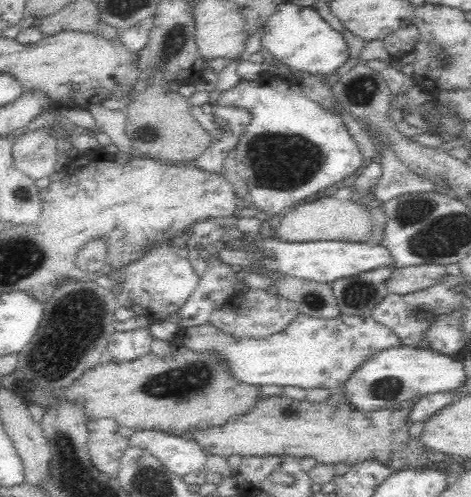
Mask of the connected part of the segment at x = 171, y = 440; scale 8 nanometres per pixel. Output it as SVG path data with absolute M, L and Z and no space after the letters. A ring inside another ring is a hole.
M158 429L134 431L133 434L127 437L127 441L129 447L145 450L160 462L166 470L180 478L202 470L206 460L207 452L192 438L179 437Z

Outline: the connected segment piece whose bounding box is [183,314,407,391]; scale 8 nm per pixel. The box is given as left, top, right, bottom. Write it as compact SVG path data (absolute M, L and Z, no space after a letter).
M342 314L339 318L332 319L316 319L298 315L284 330L276 334L266 338L244 338L243 340L235 340L207 323L198 327L186 327L183 340L184 344L194 347L194 349L207 349L208 347L218 349L224 357L230 359L230 365L234 367L236 377L246 383L276 384L283 387L299 386L304 389L324 387L330 391L344 386L368 360L372 360L380 352L407 345L402 343L402 339L390 327L376 322L372 317L348 314Z

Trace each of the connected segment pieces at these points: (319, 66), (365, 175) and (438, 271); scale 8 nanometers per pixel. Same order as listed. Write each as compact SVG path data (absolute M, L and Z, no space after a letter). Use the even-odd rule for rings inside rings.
M283 2L270 15L264 24L262 47L276 60L284 62L294 71L304 71L315 75L328 76L344 66L350 60L350 46L346 44L343 34L334 30L314 6L300 7L289 2Z
M370 164L354 184L349 186L351 199L368 211L382 208L385 203L384 199L376 195L376 186L378 186L382 174L380 164Z
M422 263L396 267L386 279L388 293L408 294L438 284L445 276L446 265Z

